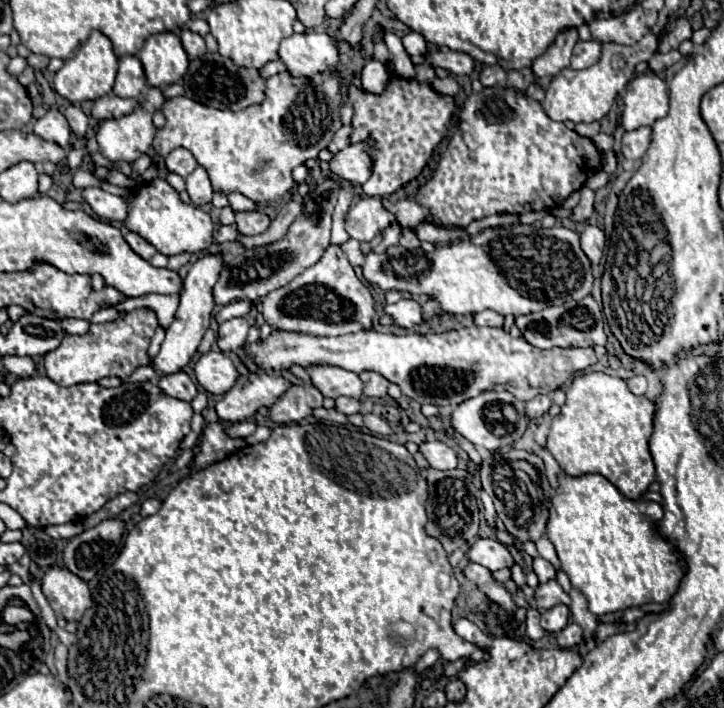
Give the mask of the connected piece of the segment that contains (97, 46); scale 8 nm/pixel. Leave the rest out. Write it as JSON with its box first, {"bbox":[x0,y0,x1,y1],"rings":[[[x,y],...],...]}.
{"bbox":[54,30,118,104],"rings":[[[94,30],[90,38],[84,42],[84,46],[78,50],[78,54],[64,62],[64,66],[56,72],[54,78],[54,90],[70,100],[72,104],[80,104],[84,100],[94,100],[100,96],[106,96],[112,92],[114,78],[118,72],[118,56],[112,50],[112,42],[108,36],[104,36],[100,30]]]}

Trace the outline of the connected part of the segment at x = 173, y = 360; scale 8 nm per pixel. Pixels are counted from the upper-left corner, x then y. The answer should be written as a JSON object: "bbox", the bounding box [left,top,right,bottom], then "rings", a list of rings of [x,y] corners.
{"bbox":[152,254,224,376],"rings":[[[206,254],[192,264],[192,268],[184,280],[184,290],[180,292],[180,306],[178,306],[176,318],[174,318],[172,326],[166,330],[166,338],[162,342],[158,356],[152,360],[152,364],[158,370],[158,376],[182,370],[192,360],[192,356],[196,354],[196,348],[198,348],[204,332],[210,326],[210,318],[212,318],[212,310],[214,310],[212,288],[218,282],[222,268],[224,268],[222,254]]]}

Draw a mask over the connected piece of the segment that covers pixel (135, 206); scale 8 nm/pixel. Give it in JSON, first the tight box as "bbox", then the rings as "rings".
{"bbox":[122,178,214,256],"rings":[[[154,178],[142,186],[138,186],[130,198],[124,198],[128,206],[128,216],[122,222],[128,230],[140,234],[148,240],[158,252],[172,256],[180,252],[200,252],[212,244],[212,230],[214,224],[206,212],[202,212],[194,204],[184,204],[178,192],[162,178]]]}

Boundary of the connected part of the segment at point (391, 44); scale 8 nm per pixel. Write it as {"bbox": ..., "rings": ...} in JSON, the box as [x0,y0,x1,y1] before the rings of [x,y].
{"bbox":[384,32,415,79],"rings":[[[392,32],[384,33],[384,42],[389,50],[389,68],[394,74],[406,79],[415,77],[414,64],[405,51],[401,38]]]}

